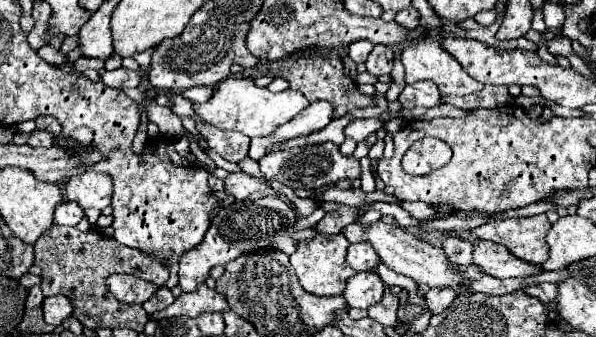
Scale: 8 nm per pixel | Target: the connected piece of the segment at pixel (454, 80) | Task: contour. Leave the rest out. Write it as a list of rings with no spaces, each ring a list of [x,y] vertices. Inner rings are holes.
[[[425,37],[413,45],[409,45],[407,49],[403,49],[401,53],[401,61],[405,65],[405,81],[411,85],[411,83],[417,83],[417,81],[435,81],[441,89],[443,95],[469,95],[469,93],[475,93],[475,91],[481,91],[483,89],[483,83],[475,81],[461,65],[459,61],[455,61],[455,57],[451,53],[445,53],[445,49],[439,45],[439,39],[433,39],[433,37]]]

